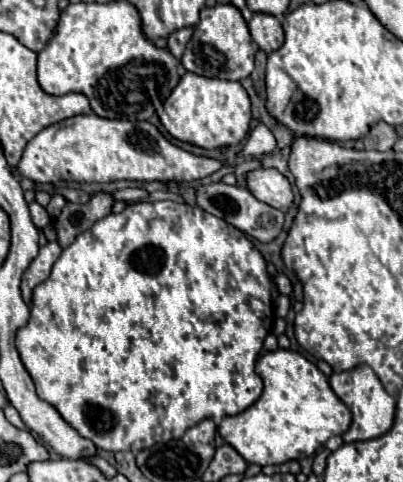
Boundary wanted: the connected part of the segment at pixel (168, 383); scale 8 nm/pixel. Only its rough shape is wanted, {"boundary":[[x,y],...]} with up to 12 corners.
{"boundary":[[138,201],[62,251],[16,347],[106,451],[258,401],[266,261]]}

